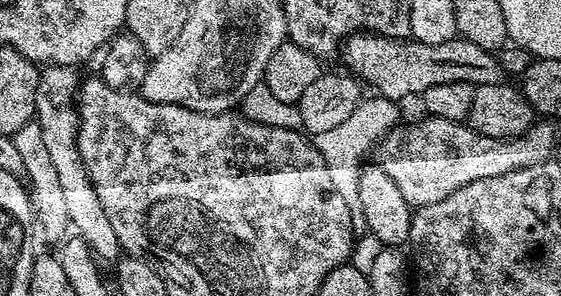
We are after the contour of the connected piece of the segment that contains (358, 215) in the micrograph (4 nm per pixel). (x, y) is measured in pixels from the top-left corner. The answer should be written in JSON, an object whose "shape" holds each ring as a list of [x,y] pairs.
{"shape":[[[372,95],[370,97],[370,99],[368,97],[363,98],[355,107],[353,113],[350,113],[337,128],[328,129],[325,133],[316,134],[312,137],[313,147],[326,161],[334,189],[341,194],[342,201],[345,201],[347,208],[351,211],[352,229],[358,235],[367,230],[365,214],[362,213],[360,191],[362,164],[360,164],[360,161],[376,141],[378,143],[382,138],[385,138],[399,124],[399,107],[401,107],[395,100],[384,96]]]}

